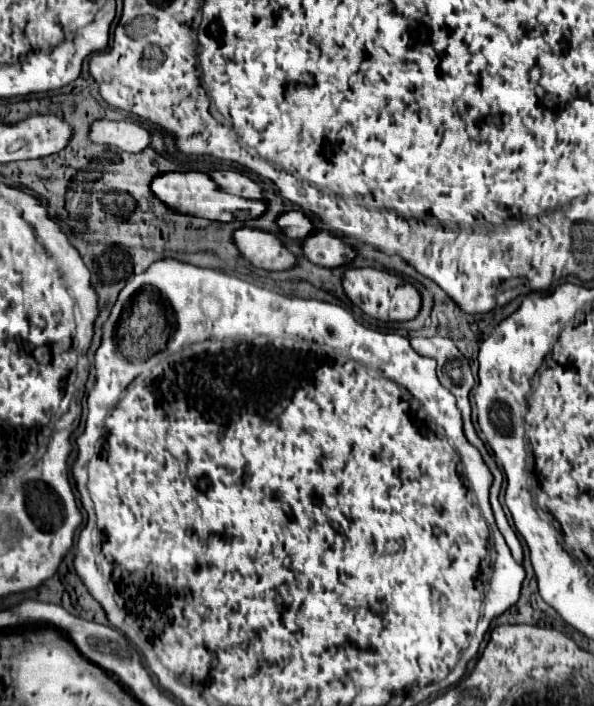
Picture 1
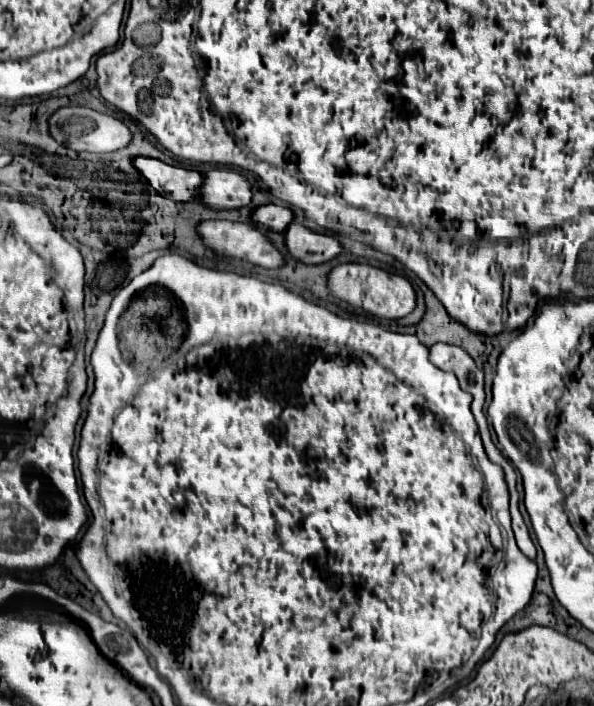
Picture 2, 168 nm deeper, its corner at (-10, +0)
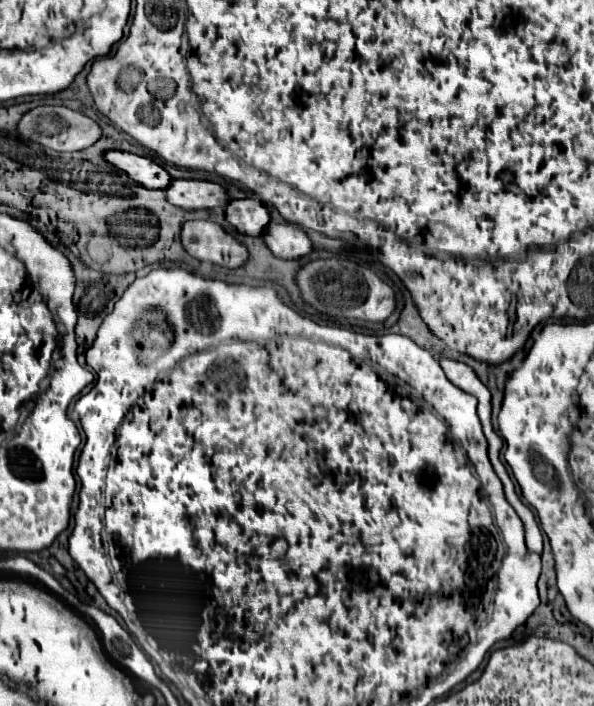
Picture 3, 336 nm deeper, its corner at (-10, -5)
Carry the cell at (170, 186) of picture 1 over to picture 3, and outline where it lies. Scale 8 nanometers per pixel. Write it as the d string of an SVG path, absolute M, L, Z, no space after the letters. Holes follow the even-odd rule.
M109 150L105 152L105 160L129 174L135 182L139 182L145 188L151 190L167 190L167 184L171 184L171 176L167 170L159 164L155 164L151 158L129 154L129 152L119 152L119 150Z

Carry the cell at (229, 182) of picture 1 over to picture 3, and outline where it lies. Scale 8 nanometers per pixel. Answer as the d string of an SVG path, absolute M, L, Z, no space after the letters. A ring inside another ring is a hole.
M173 180L165 194L173 206L183 210L209 210L229 204L227 190L207 180Z

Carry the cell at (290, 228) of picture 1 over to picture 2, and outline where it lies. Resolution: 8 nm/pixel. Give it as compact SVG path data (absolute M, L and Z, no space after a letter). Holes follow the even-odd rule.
M259 205L257 209L253 209L251 213L251 221L269 227L271 231L279 231L283 233L287 229L287 223L291 223L293 213L281 205Z

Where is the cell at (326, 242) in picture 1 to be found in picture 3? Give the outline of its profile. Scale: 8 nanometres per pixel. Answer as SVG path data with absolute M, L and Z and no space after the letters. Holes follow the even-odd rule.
M271 222L263 234L269 250L283 260L301 260L311 254L313 244L309 236L295 224L275 224Z

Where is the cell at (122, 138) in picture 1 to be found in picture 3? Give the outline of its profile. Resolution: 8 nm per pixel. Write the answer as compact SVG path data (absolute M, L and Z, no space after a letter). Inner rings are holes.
M39 106L21 118L19 134L27 140L39 142L59 152L79 152L91 148L91 144L95 144L101 138L101 126L83 112L75 112L65 106Z

